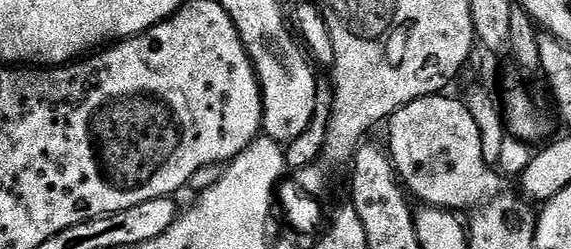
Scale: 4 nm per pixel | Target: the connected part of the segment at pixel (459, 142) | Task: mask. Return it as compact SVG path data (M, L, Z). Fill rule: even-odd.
M428 94L394 111L386 122L386 149L399 181L413 199L421 198L419 201L425 206L461 212L467 206L490 201L500 190L500 178L483 158L479 141L460 131L473 129L470 112L459 98L446 95Z

